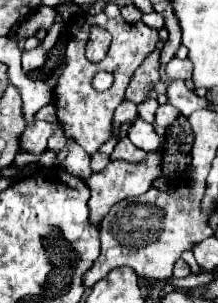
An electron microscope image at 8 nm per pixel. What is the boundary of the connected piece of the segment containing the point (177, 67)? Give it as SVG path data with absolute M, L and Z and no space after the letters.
M173 58L173 60L167 64L165 72L167 72L169 80L175 80L175 78L183 78L183 80L187 80L187 78L191 78L193 64L191 64L191 60L187 60L187 58L185 58L185 60Z

